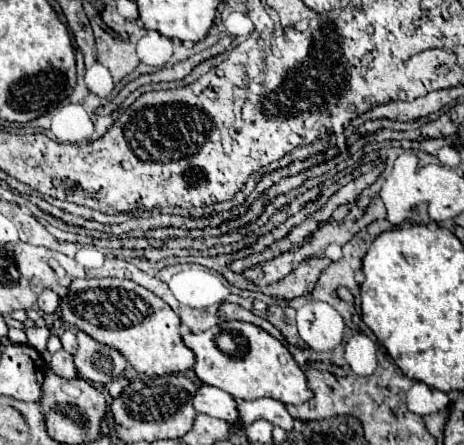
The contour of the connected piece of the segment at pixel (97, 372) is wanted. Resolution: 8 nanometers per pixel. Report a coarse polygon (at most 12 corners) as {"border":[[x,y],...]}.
{"border":[[77,331],[77,377],[109,383],[127,361],[119,351]]}

